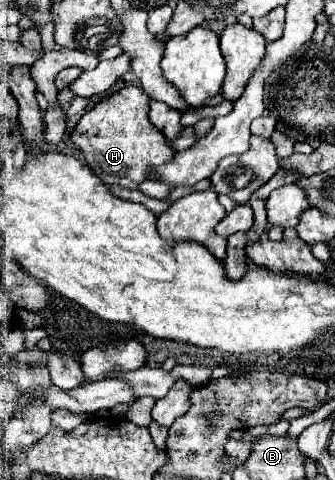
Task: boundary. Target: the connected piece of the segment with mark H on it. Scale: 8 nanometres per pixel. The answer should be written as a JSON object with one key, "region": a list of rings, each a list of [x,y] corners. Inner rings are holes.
{"region":[[[125,86],[85,112],[71,132],[73,144],[83,152],[89,168],[105,184],[137,190],[143,180],[149,180],[153,168],[173,158],[167,138],[163,138],[163,134],[149,122],[147,112],[149,96],[145,96],[145,92],[137,86]]]}

